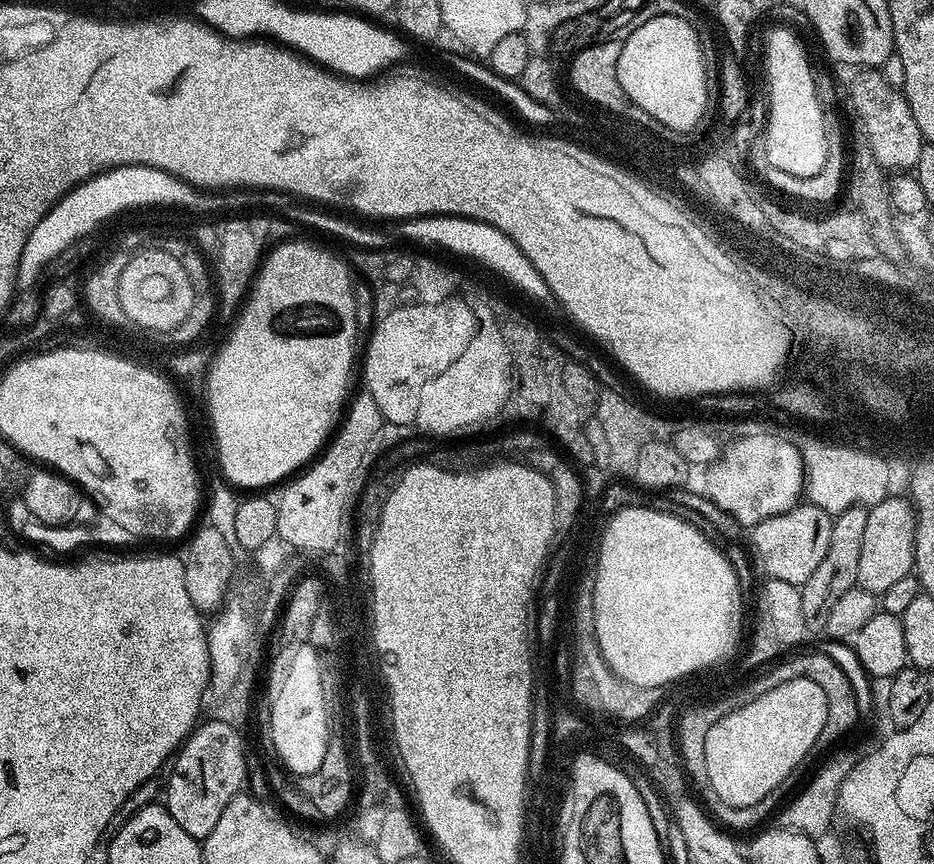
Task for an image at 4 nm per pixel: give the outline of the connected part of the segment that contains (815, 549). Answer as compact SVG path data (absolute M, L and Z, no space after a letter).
M801 502L788 512L751 525L752 556L757 566L765 572L763 575L770 580L778 579L797 586L804 584L826 555L826 546L830 546L832 522L833 517L826 510Z

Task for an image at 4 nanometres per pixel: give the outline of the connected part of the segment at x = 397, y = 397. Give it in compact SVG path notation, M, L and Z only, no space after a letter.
M443 304L443 307L436 308L414 308L404 309L403 312L396 312L396 315L389 316L380 329L372 329L372 337L368 343L367 352L363 353L362 364L364 360L364 384L363 387L370 394L370 398L374 398L374 402L378 402L378 410L384 415L385 421L389 425L394 426L398 420L408 420L408 416L412 416L412 408L416 408L416 388L420 388L420 384L424 384L424 380L428 380L428 376L432 376L432 372L436 372L436 368L444 368L444 364L448 364L448 360L452 360L452 356L456 356L456 352L460 352L460 348L464 348L464 340L469 339L472 332L472 316L469 311L465 311L462 304Z

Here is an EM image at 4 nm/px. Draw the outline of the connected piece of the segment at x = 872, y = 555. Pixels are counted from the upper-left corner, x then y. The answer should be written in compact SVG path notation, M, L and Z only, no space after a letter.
M895 494L868 508L866 534L862 534L862 559L858 562L858 584L883 594L894 582L906 578L916 563L916 510L907 499Z

